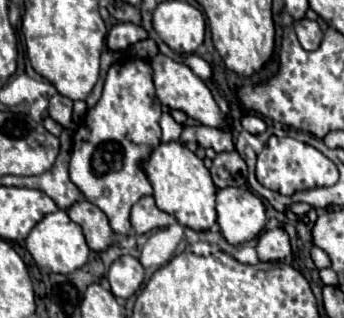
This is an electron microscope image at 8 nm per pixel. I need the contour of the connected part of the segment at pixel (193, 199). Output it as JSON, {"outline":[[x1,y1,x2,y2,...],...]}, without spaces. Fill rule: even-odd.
{"outline":[[161,142,149,156,145,164,145,172,153,186,153,198,157,206,175,216,175,220,191,230,209,230,217,222,215,212,215,194,217,188,211,180,209,170,205,168,203,160,199,160,191,150,187,150,179,142]]}

